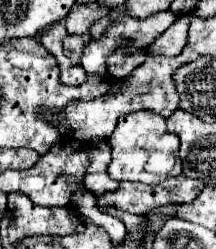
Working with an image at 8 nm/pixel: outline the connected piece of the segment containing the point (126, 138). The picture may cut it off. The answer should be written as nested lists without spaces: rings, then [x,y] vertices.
[[[149,110],[125,114],[119,118],[115,132],[109,136],[109,144],[113,148],[113,160],[109,164],[109,176],[113,180],[159,184],[167,176],[181,174],[179,138],[167,130],[165,118],[159,118],[159,114],[155,116]]]

